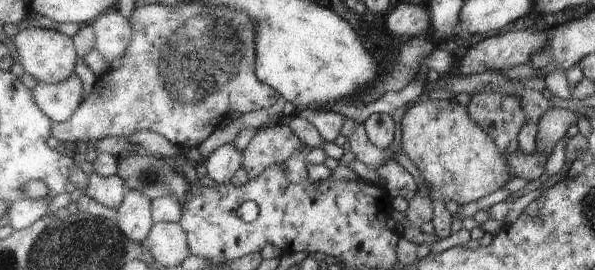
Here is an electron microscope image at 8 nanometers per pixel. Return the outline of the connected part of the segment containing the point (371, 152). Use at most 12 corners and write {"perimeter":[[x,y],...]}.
{"perimeter":[[357,123],[348,144],[355,159],[377,169],[394,160],[388,149],[380,149]]}

